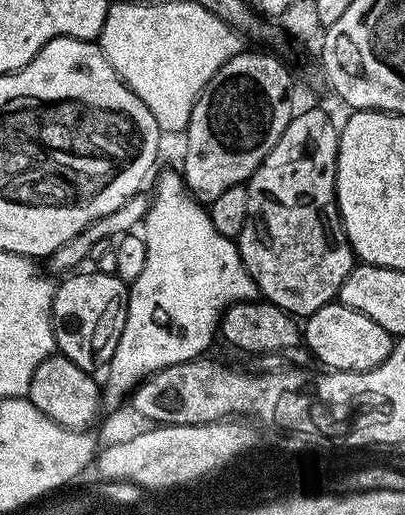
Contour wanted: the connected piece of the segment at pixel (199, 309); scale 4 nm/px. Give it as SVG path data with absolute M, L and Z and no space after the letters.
M180 170L165 171L157 179L157 192L152 192L149 208L145 214L143 234L147 245L147 262L143 273L129 287L129 308L119 345L107 365L103 379L103 403L106 408L122 406L121 399L130 394L137 384L156 371L171 365L189 363L200 359L218 334L219 324L225 310L233 303L247 303L258 298L257 282L251 278L241 259L238 244L223 237L215 225L211 225L208 210L187 193Z

